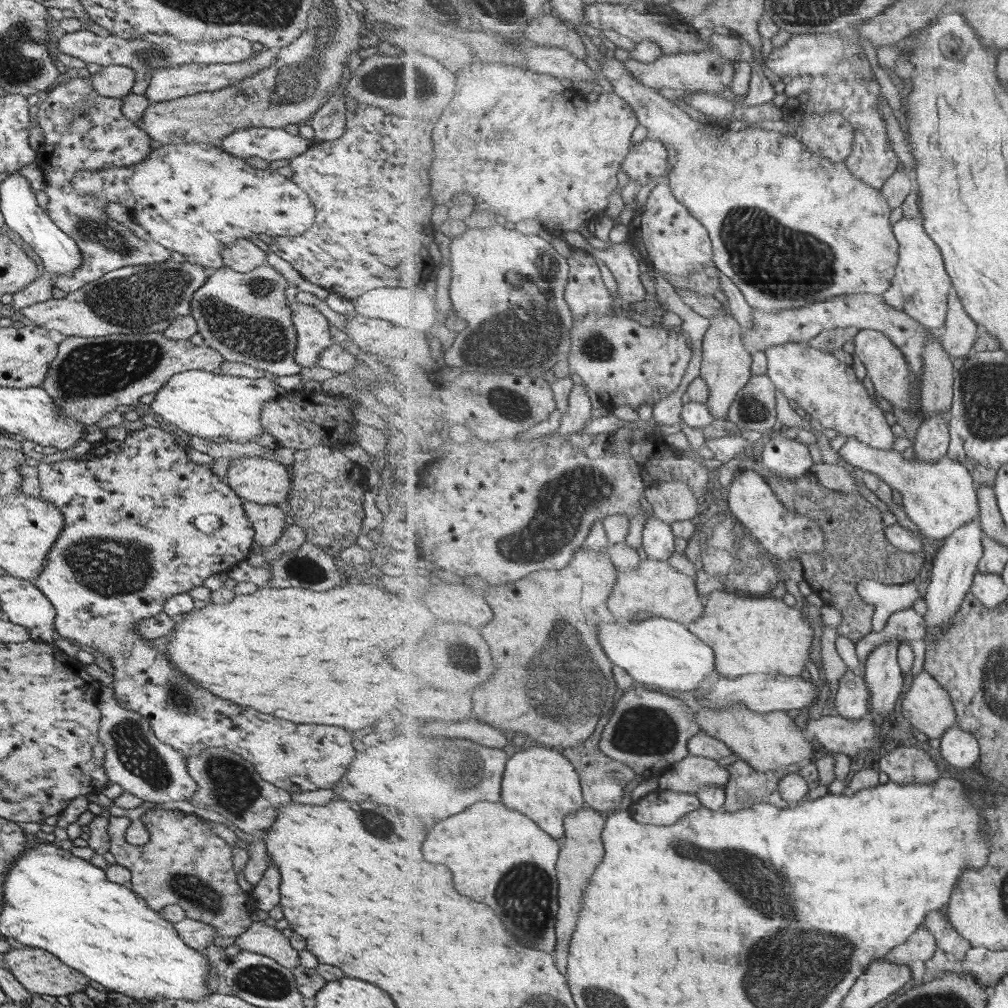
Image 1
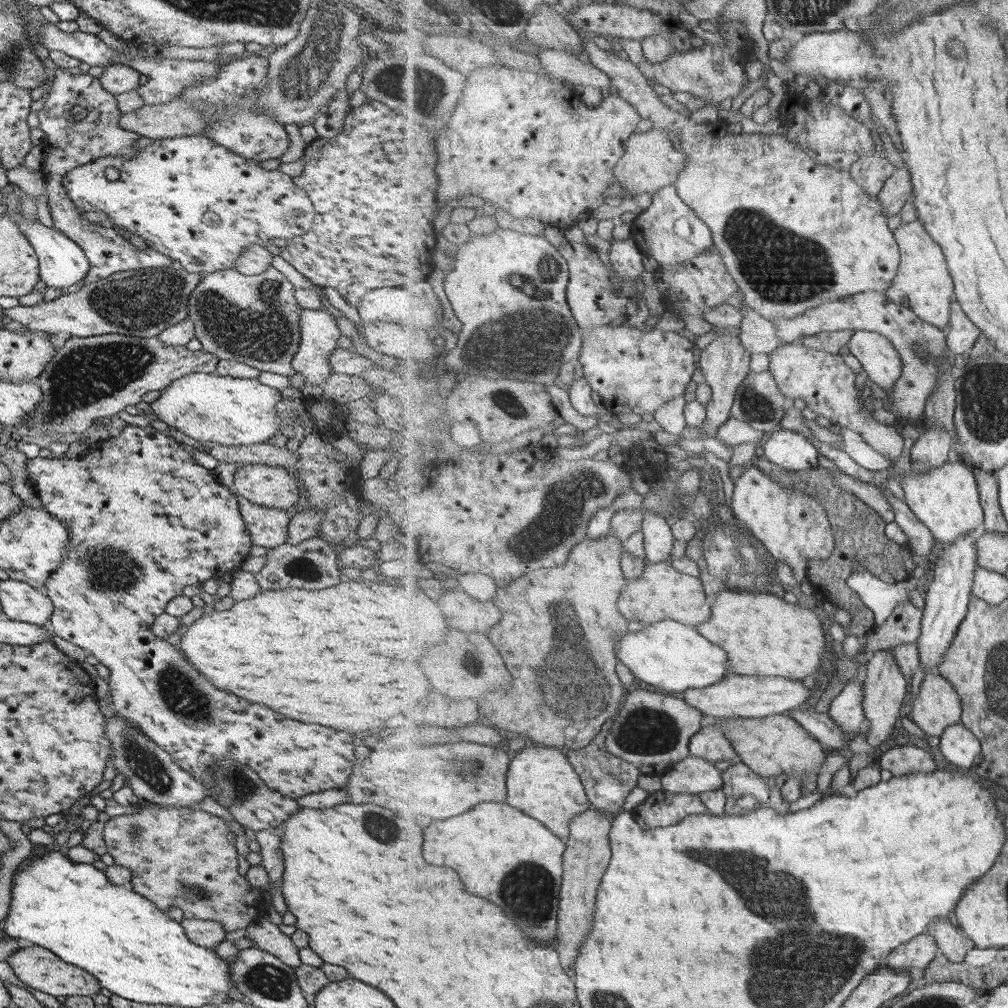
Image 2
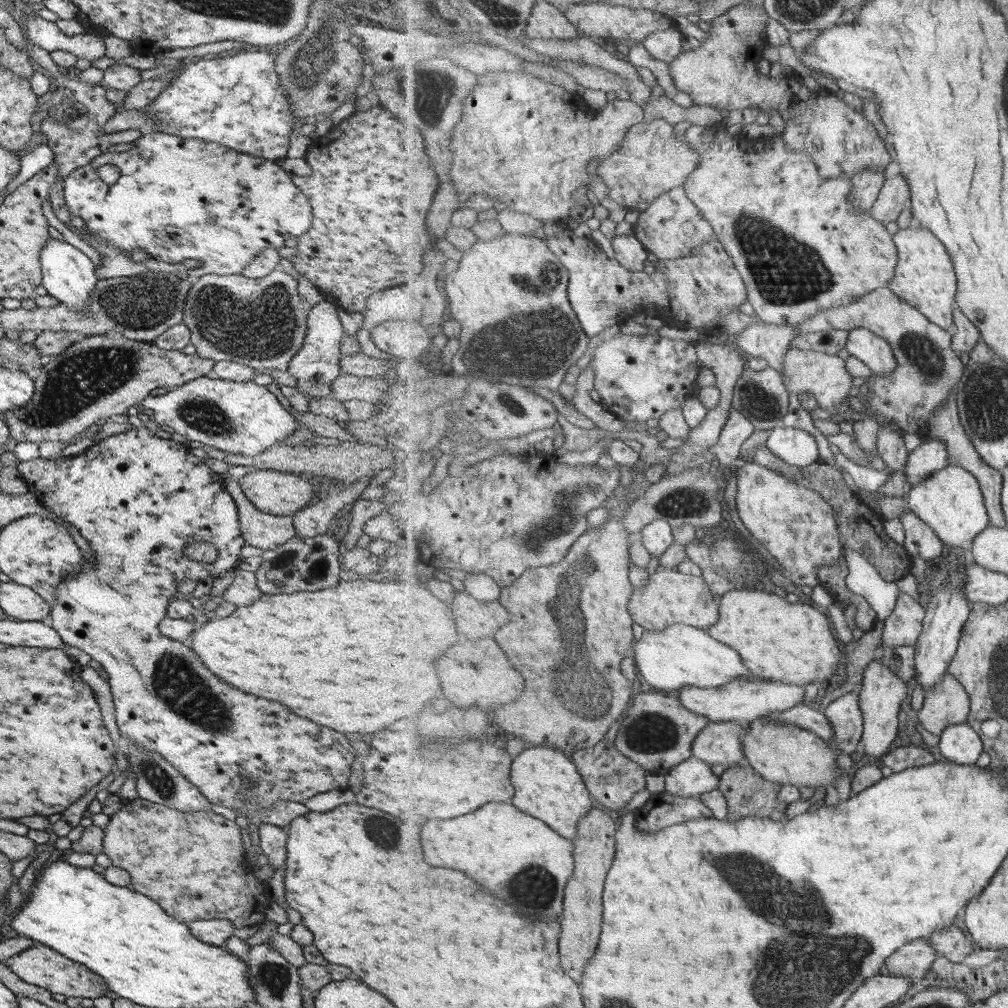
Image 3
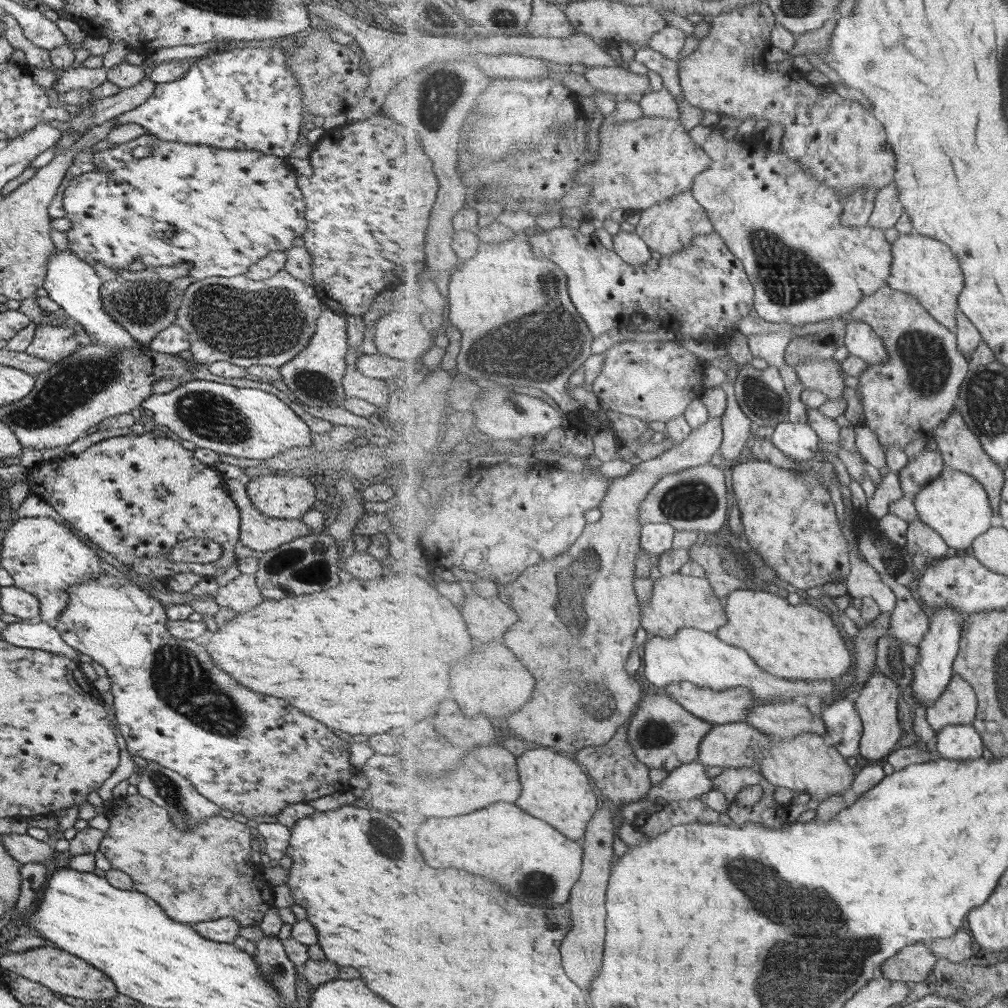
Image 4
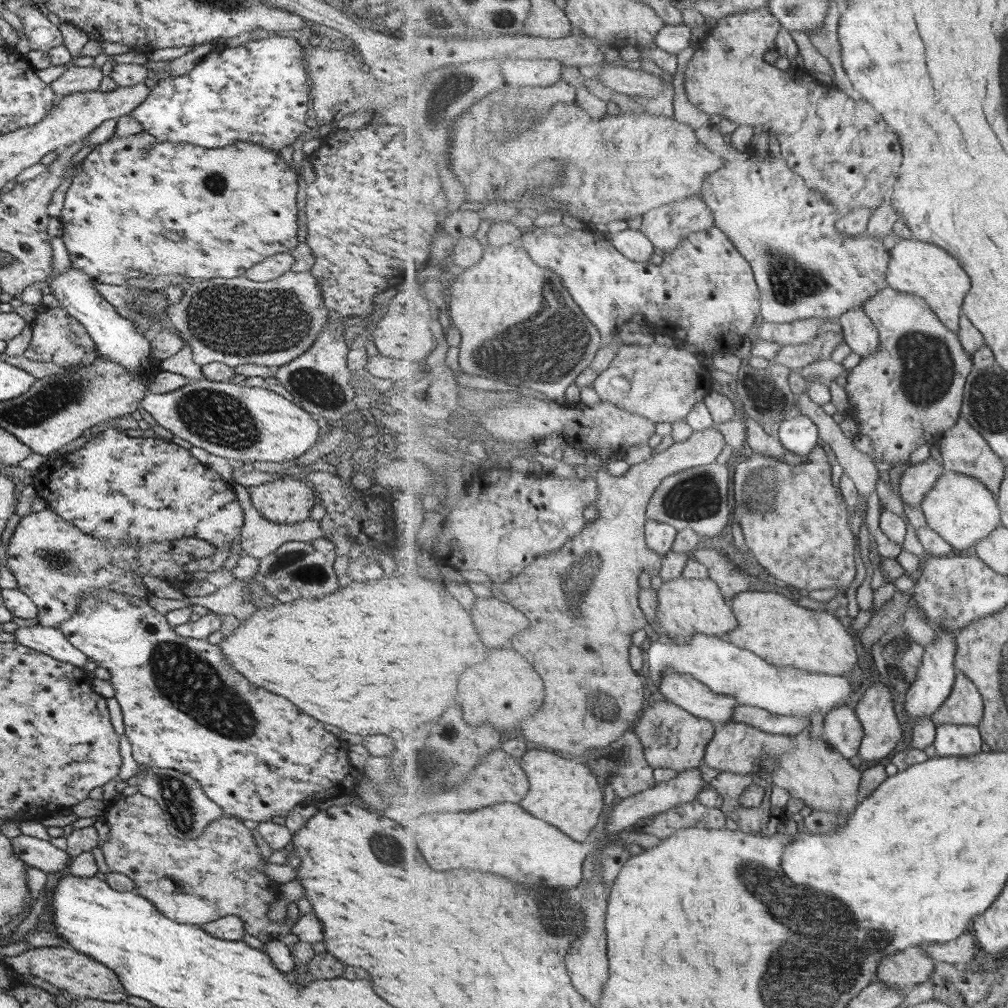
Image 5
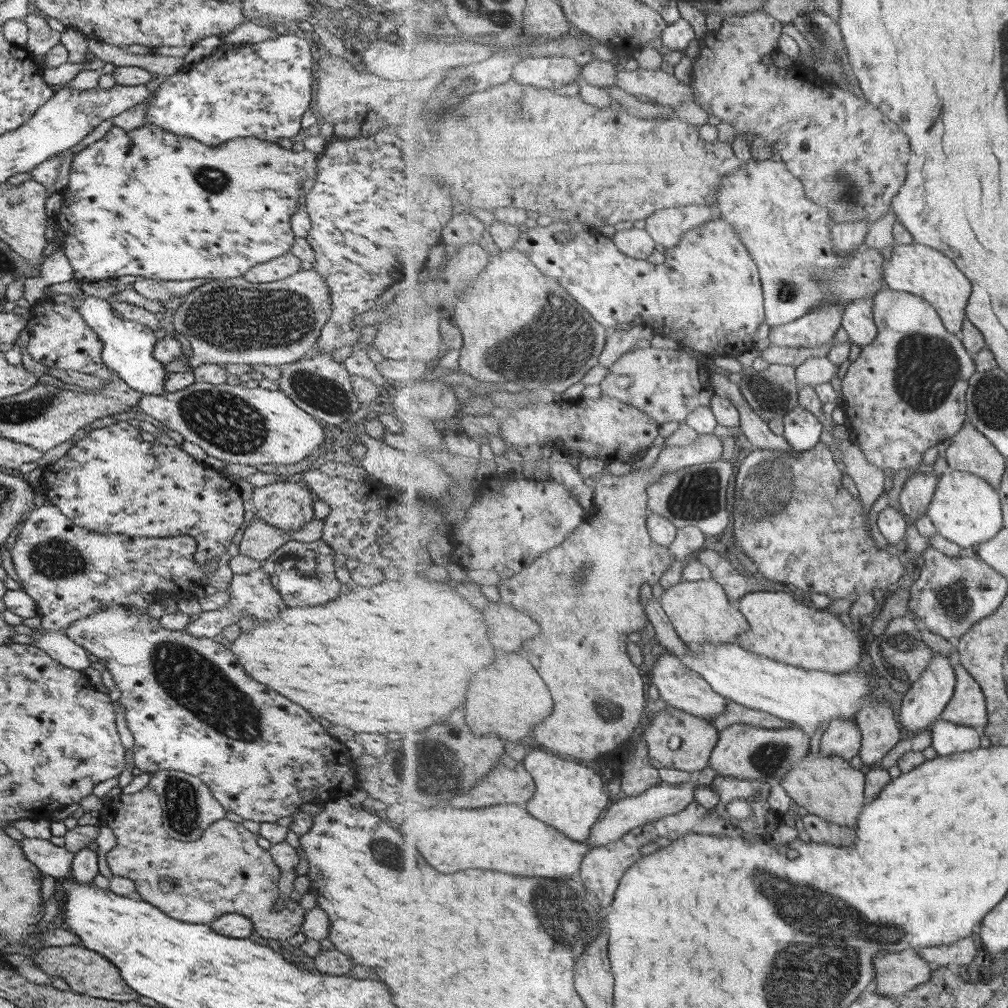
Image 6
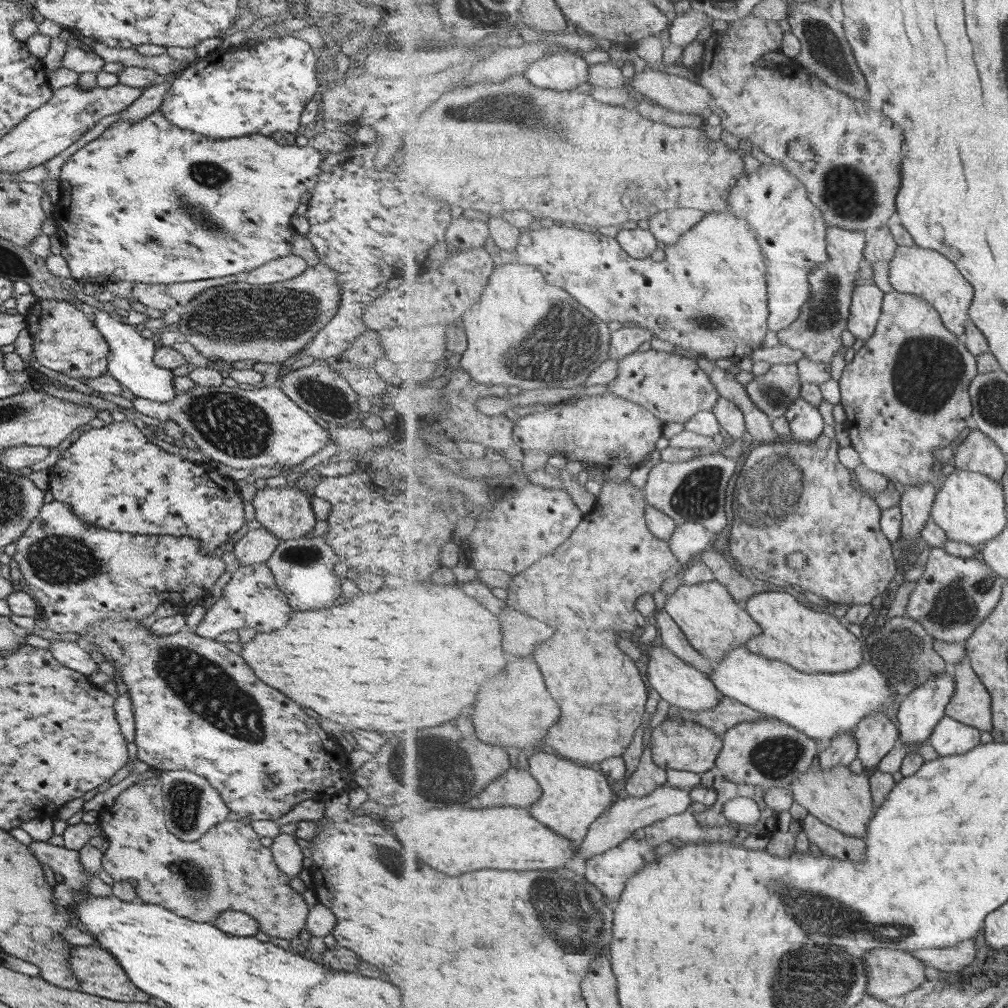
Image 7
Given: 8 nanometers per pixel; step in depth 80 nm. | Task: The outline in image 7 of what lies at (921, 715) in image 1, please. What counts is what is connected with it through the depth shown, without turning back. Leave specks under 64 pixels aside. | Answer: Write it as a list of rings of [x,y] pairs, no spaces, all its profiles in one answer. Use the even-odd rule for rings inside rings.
[[[969,659],[957,664],[957,692],[947,707],[946,716],[979,730],[993,730],[992,696]]]

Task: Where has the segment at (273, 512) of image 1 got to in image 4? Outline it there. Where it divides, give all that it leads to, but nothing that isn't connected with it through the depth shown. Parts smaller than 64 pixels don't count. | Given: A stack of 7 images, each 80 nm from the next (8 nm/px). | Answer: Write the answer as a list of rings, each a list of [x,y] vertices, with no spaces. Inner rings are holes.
[[[227,479],[225,480],[224,486],[229,496],[231,496],[233,503],[235,503],[238,508],[240,516],[238,540],[241,541],[241,544],[243,544],[245,548],[253,550],[255,555],[259,555],[267,550],[273,550],[273,548],[280,544],[292,542],[295,538],[309,535],[309,530],[307,530],[307,526],[301,522],[301,519],[269,518],[261,514],[248,500],[242,480]]]

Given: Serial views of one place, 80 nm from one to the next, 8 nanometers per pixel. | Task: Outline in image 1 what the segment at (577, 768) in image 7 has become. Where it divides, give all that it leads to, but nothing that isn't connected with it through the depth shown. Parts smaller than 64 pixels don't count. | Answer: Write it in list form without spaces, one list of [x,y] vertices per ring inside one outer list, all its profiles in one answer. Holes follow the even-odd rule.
[[[531,744],[518,749],[509,759],[509,766],[502,782],[502,800],[535,822],[553,838],[562,840],[566,835],[565,817],[587,806],[583,788],[575,765],[559,751]]]

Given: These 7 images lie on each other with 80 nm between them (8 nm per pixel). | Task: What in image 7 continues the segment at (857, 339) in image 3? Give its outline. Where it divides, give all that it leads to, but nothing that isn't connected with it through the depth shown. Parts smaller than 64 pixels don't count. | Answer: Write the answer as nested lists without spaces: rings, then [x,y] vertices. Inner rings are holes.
[[[858,280],[848,322],[848,330],[855,338],[867,342],[876,333],[885,295],[875,280]]]

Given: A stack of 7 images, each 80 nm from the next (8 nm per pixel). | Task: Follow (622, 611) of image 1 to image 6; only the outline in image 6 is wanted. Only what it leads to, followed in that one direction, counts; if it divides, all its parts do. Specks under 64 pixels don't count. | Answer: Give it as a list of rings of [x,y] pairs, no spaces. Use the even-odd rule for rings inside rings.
[[[711,578],[697,582],[682,580],[663,591],[660,602],[679,636],[694,652],[703,652],[704,642],[737,643],[738,638],[752,628],[748,618],[731,604],[723,586]]]

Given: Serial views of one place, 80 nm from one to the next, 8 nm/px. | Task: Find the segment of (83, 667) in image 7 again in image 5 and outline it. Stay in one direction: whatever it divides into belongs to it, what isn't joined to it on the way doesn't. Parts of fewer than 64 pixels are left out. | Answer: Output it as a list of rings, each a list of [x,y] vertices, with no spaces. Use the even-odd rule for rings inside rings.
[[[35,624],[31,627],[19,627],[11,634],[15,636],[16,643],[61,662],[82,668],[87,660],[86,654],[70,645],[58,628]]]

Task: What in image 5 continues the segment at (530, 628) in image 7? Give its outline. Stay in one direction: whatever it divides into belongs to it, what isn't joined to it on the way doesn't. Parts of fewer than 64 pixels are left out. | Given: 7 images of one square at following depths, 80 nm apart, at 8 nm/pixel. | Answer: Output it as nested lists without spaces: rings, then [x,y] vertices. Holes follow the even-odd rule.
[[[495,597],[479,598],[479,604],[474,604],[472,614],[479,618],[479,634],[489,648],[509,646],[513,636],[531,626],[523,611],[498,598],[495,600]]]

